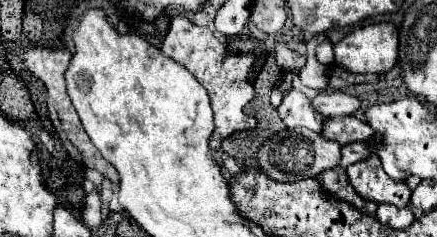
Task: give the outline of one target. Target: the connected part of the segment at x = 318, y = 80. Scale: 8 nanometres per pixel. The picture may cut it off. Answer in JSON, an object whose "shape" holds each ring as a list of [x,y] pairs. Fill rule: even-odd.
{"shape":[[[319,35],[319,37],[313,37],[309,43],[307,43],[307,63],[305,67],[301,69],[299,73],[299,79],[305,87],[311,87],[311,89],[317,89],[317,91],[323,91],[327,89],[327,83],[329,83],[329,69],[327,65],[321,65],[317,59],[315,59],[315,47],[323,41],[325,37]]]}

